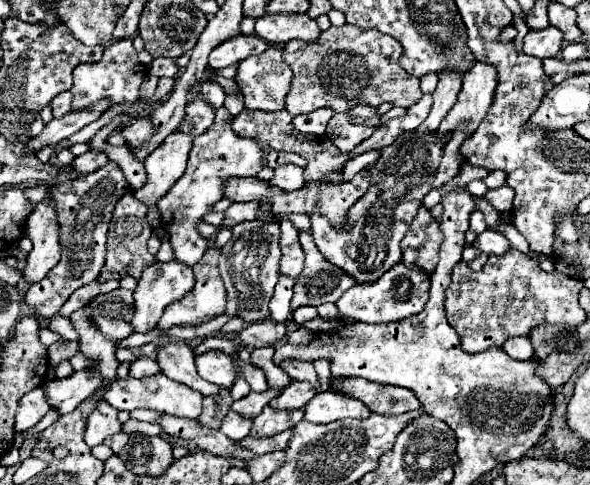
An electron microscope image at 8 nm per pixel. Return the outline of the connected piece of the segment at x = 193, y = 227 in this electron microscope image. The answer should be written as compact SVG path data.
M227 107L215 109L213 125L193 139L193 147L189 153L187 169L177 179L177 183L159 199L157 209L161 213L161 227L169 235L169 243L173 247L175 259L193 267L209 249L209 241L199 235L197 225L203 221L203 215L213 211L213 205L223 199L225 183L231 177L257 177L257 173L265 165L265 153L255 139L239 137L231 129L231 115Z

